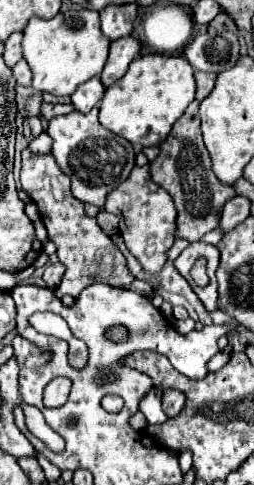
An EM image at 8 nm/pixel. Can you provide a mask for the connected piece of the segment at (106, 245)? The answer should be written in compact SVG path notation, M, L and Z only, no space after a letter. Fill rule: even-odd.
M29 148L23 150L23 168L21 168L21 186L29 198L37 204L41 220L49 232L49 240L57 244L59 262L67 268L61 280L61 286L55 288L55 296L63 298L65 294L77 298L83 288L95 282L107 282L111 286L128 289L134 281L127 262L115 242L101 230L95 218L87 216L83 202L71 194L69 176L63 174L53 158L53 154L33 154Z

